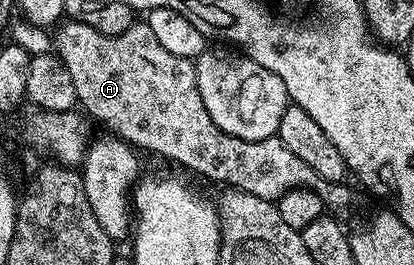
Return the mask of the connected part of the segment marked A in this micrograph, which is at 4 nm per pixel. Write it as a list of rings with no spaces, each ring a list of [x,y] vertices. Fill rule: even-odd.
[[[66,19],[57,26],[56,32],[56,56],[62,60],[64,67],[68,67],[68,75],[72,75],[72,87],[76,87],[78,105],[86,108],[100,124],[107,125],[111,134],[133,145],[135,150],[148,149],[152,153],[159,153],[210,181],[223,181],[223,186],[256,195],[265,201],[277,202],[290,189],[316,191],[326,207],[346,205],[353,199],[354,193],[346,183],[325,181],[316,175],[316,171],[312,171],[312,167],[308,167],[308,163],[304,163],[296,151],[288,151],[288,147],[284,147],[276,135],[259,141],[245,141],[220,131],[220,127],[212,123],[212,115],[208,115],[204,99],[200,99],[194,61],[172,55],[172,51],[160,47],[156,35],[152,35],[152,27],[145,23],[135,23],[120,35],[104,35],[88,27],[88,23]]]

